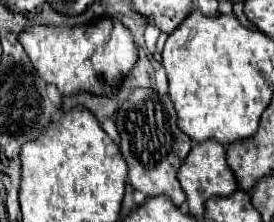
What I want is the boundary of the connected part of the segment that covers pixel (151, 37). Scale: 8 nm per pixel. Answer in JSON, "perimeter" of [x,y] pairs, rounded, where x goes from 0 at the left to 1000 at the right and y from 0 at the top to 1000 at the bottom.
{"perimeter":[[[544,108],[536,117],[536,135],[529,135],[529,198],[536,198],[544,234],[566,234],[566,198],[573,198],[580,153],[588,153],[588,135],[566,108]]]}

